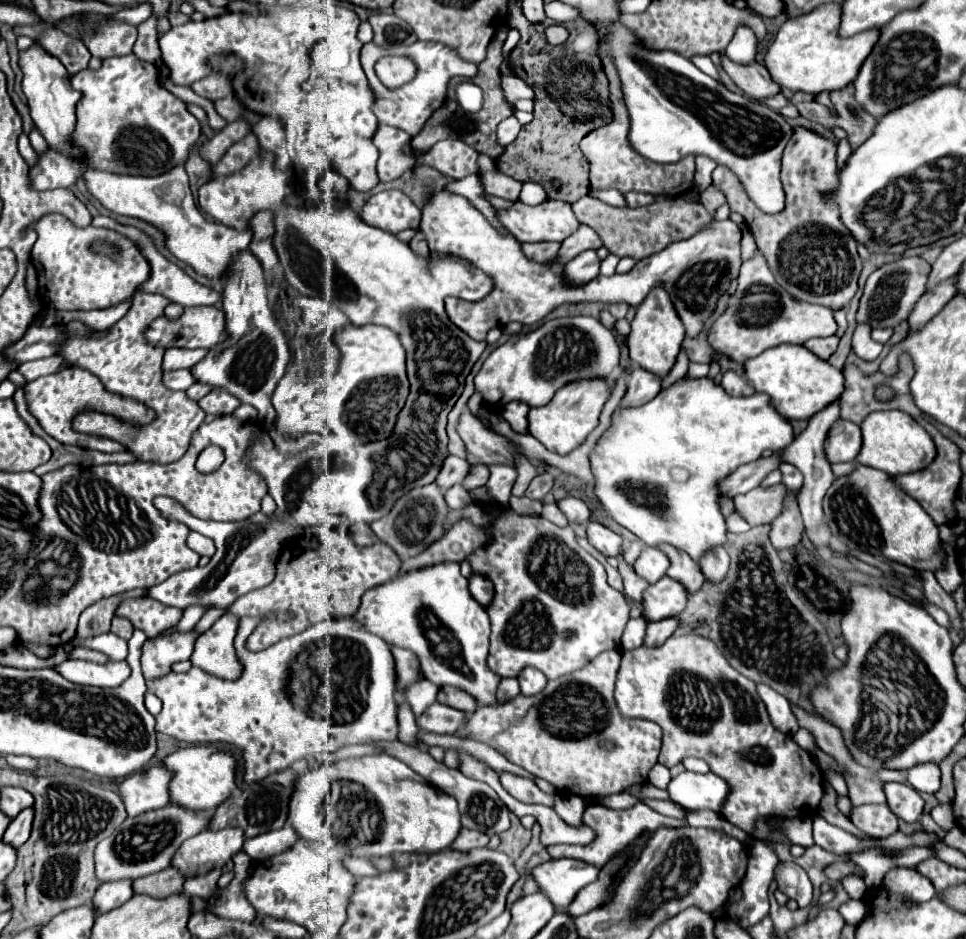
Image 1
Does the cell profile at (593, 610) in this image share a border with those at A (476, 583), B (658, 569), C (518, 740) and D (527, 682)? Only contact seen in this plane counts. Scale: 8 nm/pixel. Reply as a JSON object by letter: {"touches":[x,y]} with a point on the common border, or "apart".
{"A":{"touches":[491,581]},"B":"apart","C":{"touches":[586,665]},"D":{"touches":[537,669]}}

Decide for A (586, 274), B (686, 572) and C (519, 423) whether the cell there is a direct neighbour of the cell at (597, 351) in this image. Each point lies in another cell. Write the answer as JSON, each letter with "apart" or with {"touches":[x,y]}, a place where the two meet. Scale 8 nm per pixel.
{"A":"apart","B":"apart","C":{"touches":[515,400]}}

